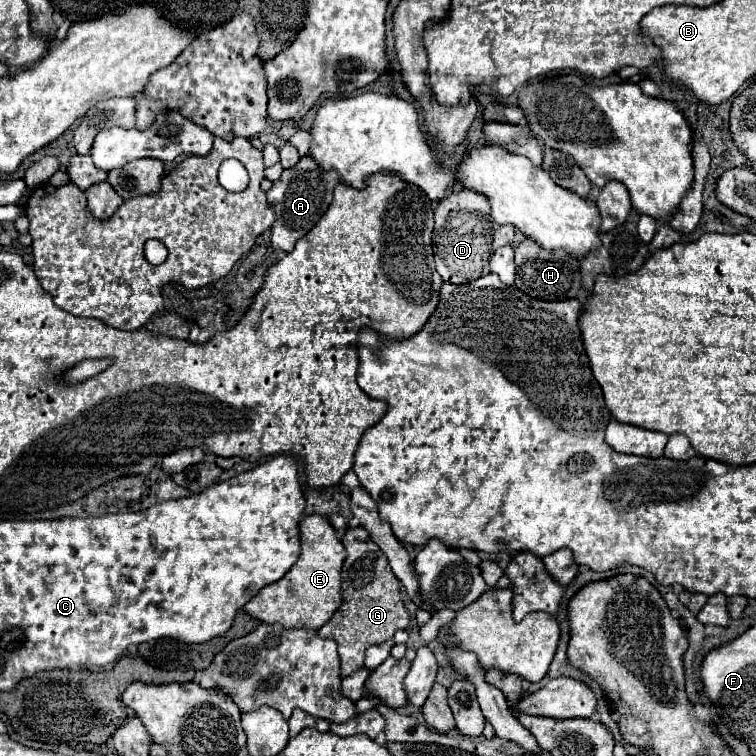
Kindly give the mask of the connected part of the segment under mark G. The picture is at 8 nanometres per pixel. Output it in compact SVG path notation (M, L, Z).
M350 527L342 537L342 545L348 553L342 565L342 605L332 619L318 629L318 637L336 641L342 667L340 677L344 679L364 667L364 651L368 647L380 645L392 639L398 629L408 627L408 611L400 599L400 581L392 573L386 555L368 539L366 531Z

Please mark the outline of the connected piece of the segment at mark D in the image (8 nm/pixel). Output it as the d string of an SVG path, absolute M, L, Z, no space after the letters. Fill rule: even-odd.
M462 189L454 191L448 197L438 201L438 207L434 209L434 259L436 259L436 271L440 277L448 283L470 283L474 279L480 279L488 273L488 261L494 249L500 245L508 245L514 241L514 227L512 225L498 225L488 219L490 215L490 203L488 197L482 194Z

